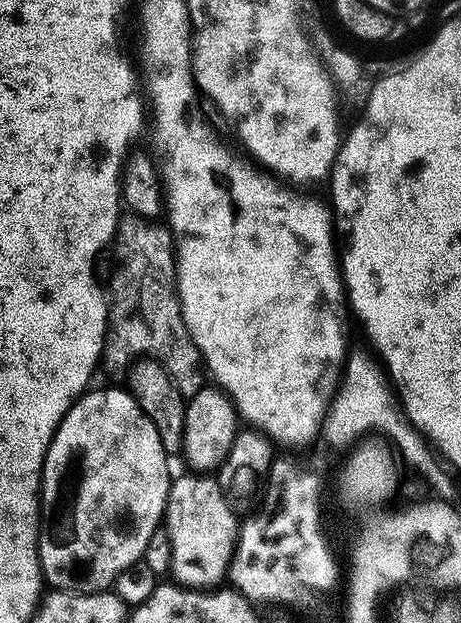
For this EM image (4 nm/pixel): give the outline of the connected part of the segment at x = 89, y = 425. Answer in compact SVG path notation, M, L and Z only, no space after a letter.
M125 388L93 389L83 393L64 415L42 468L45 496L50 496L66 516L51 521L49 518L49 528L51 525L62 534L55 545L47 549L45 546L42 570L47 578L55 577L62 584L59 586L72 593L109 590L122 571L145 558L148 543L163 524L172 484L171 458L160 441L154 420L139 407L138 400Z

